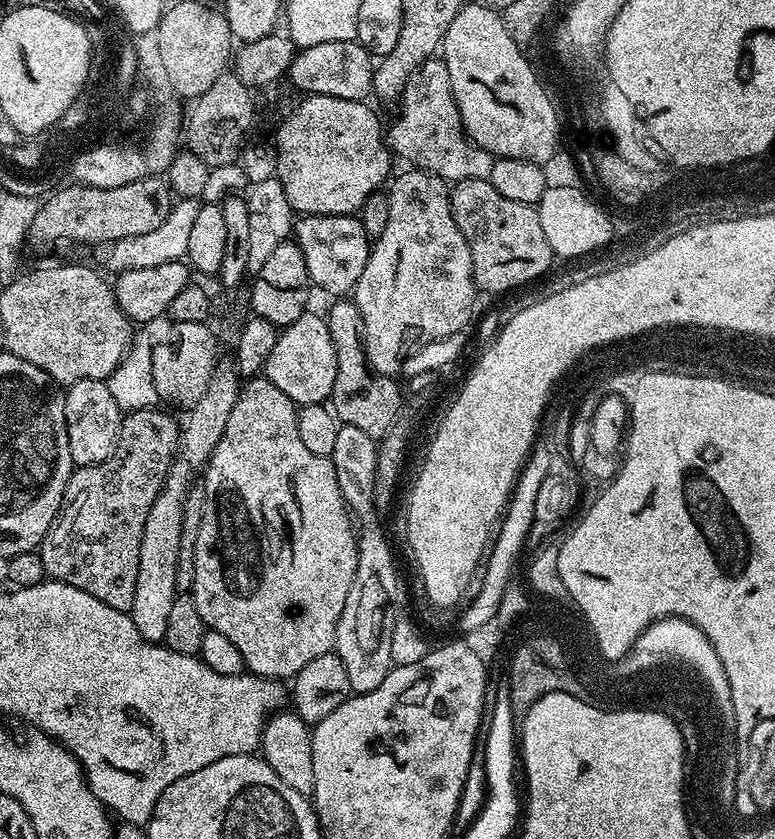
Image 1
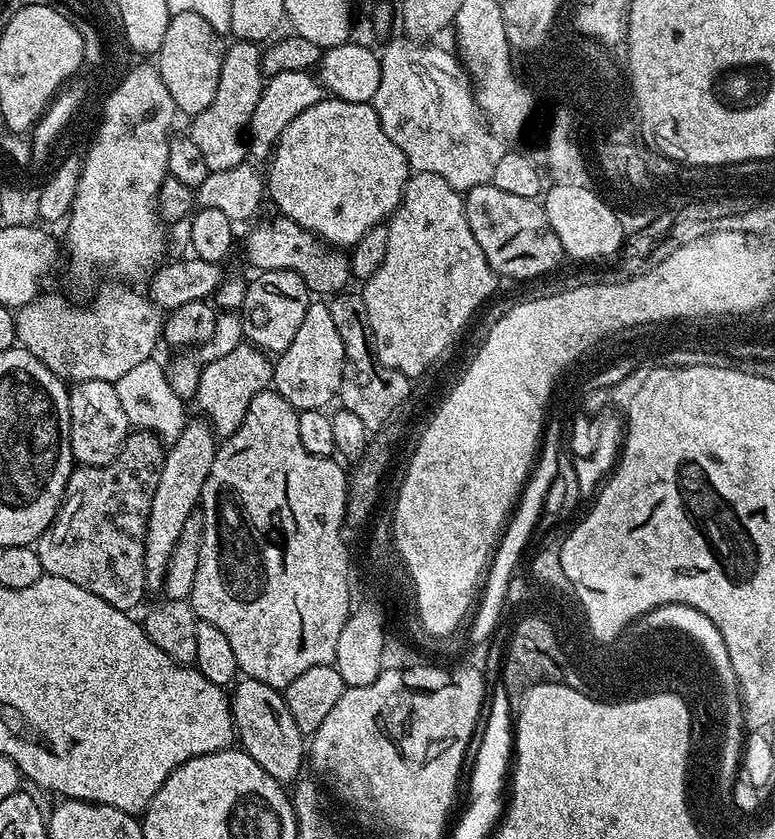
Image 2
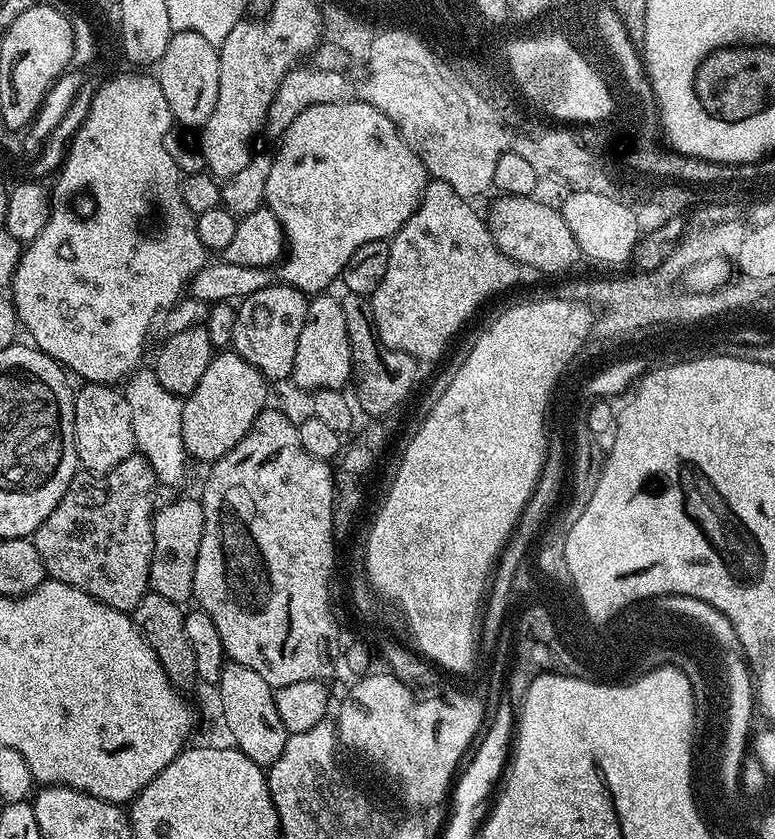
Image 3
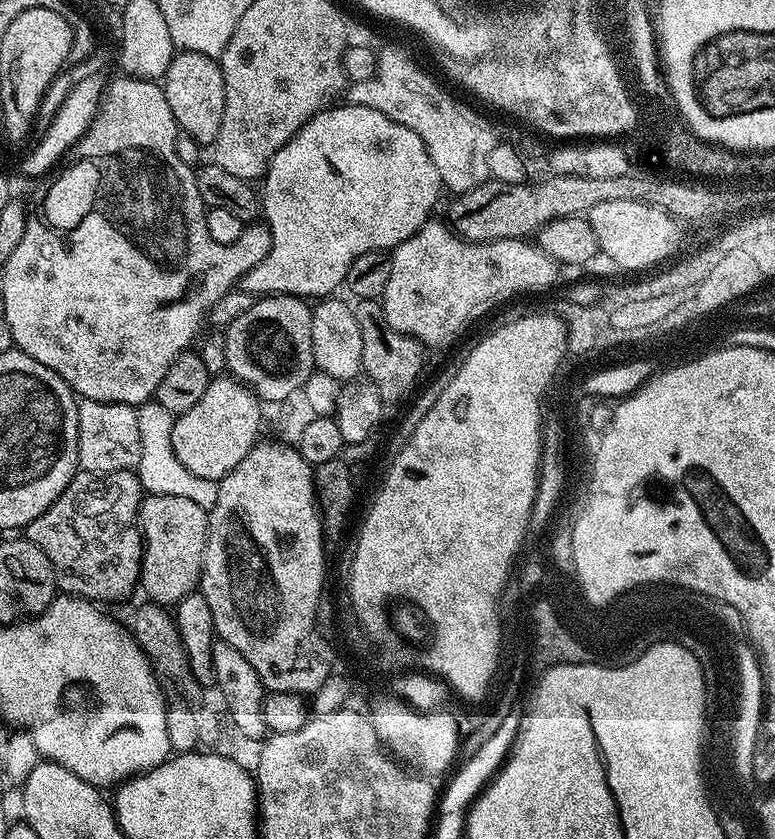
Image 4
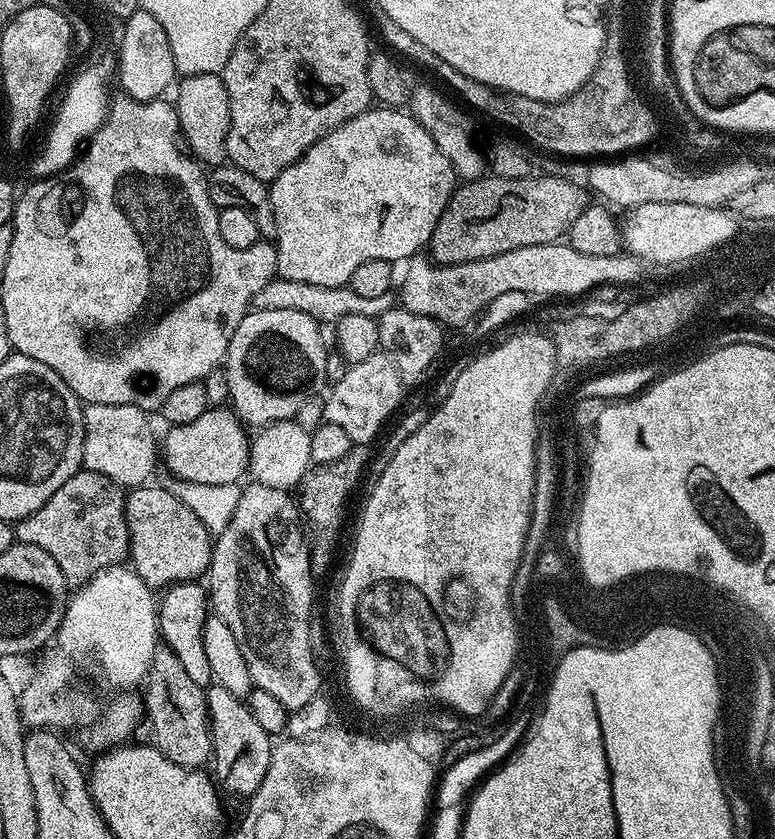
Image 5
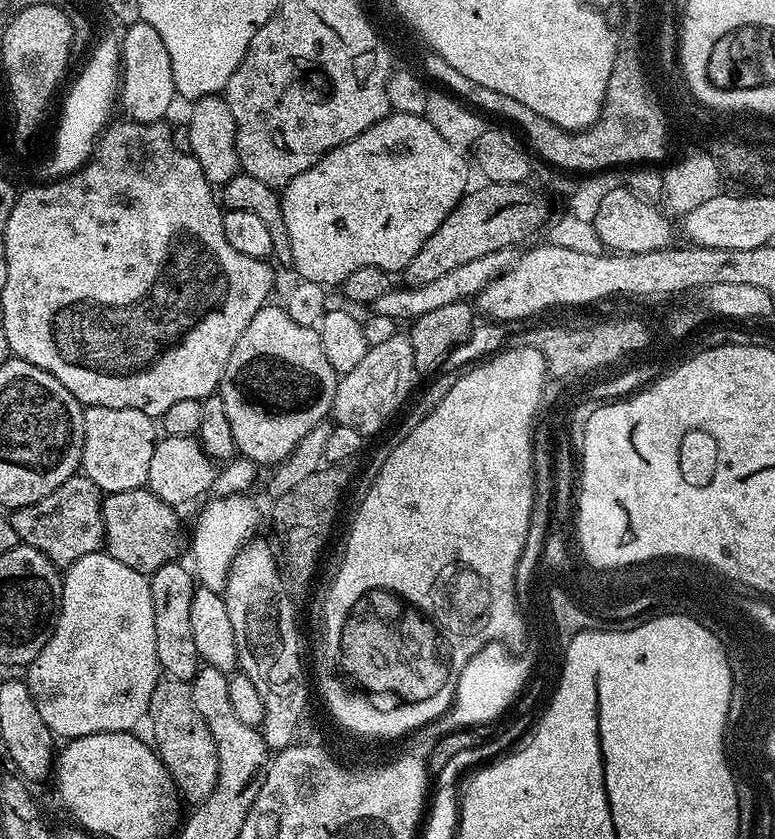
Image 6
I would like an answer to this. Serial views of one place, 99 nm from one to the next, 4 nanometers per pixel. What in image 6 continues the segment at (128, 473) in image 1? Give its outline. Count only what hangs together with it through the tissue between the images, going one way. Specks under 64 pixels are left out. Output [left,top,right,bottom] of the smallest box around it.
[10,474,104,570]

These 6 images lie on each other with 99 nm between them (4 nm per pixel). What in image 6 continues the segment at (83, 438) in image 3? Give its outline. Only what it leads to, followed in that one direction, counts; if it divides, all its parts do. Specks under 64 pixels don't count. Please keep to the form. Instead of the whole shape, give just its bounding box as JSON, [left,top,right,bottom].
[80,406,158,494]

